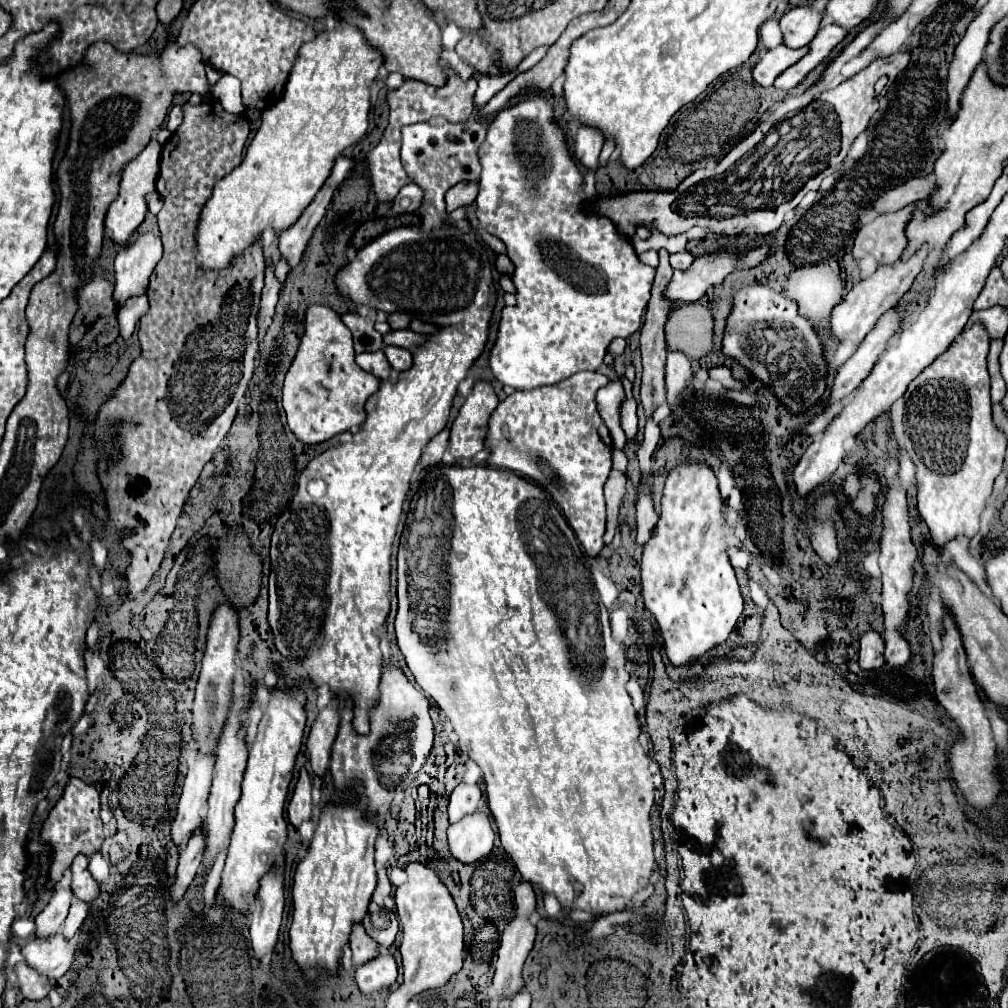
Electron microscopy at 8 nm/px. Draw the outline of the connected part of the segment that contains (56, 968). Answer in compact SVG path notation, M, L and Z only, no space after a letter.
M56 933L48 939L36 937L26 943L26 947L22 947L26 963L50 981L62 977L72 967L76 953L78 947L72 945L72 941L66 939L62 933Z

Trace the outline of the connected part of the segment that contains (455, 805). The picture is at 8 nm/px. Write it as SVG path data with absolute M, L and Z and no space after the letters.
M468 783L456 785L456 789L450 795L450 805L448 805L450 823L460 821L468 813L474 813L480 799L482 799L482 789L480 789L478 783L474 783L474 785L468 785Z

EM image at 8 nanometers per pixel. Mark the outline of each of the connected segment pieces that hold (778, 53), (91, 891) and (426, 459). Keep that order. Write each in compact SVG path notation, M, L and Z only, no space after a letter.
M780 45L776 49L770 49L762 61L752 69L752 75L754 75L754 81L762 87L770 87L774 83L774 79L784 73L790 65L798 63L806 53L808 53L810 47L800 47L800 49L790 49L786 45Z
M80 853L72 863L72 891L76 899L94 901L100 893L100 885L88 871L88 857Z
M446 427L442 433L438 433L434 439L430 439L430 443L426 445L424 455L422 455L422 465L424 467L432 467L432 465L440 463L444 451L446 451L446 445L448 445L448 431L450 429Z

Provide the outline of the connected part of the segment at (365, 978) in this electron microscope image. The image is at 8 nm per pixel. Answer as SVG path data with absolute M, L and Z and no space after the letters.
M380 949L374 961L356 969L356 983L364 995L378 993L380 987L390 987L398 977L396 957L390 949Z

